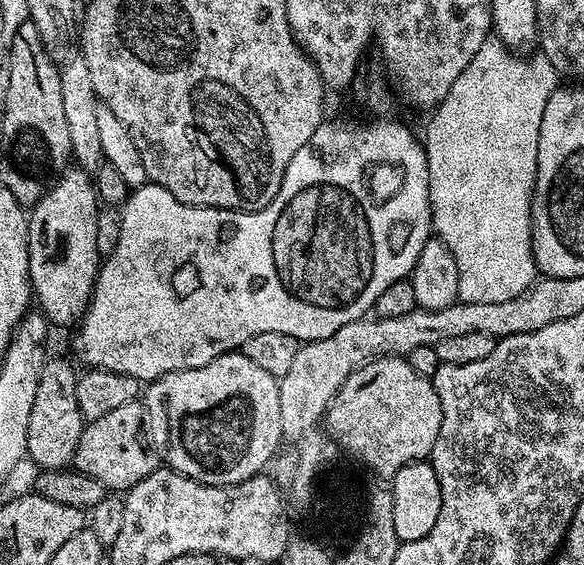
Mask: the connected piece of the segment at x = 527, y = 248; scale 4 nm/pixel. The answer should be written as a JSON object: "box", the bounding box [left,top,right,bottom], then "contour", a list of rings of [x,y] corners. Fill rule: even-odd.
{"box":[424,36,560,304],"contour":[[[496,36],[486,39],[484,44],[480,44],[480,52],[476,52],[476,56],[472,56],[472,64],[468,64],[468,68],[464,68],[464,72],[460,72],[460,76],[456,76],[456,84],[452,84],[452,88],[448,92],[448,96],[444,96],[444,100],[433,111],[434,114],[430,118],[430,123],[426,126],[426,138],[424,134],[424,145],[426,148],[426,159],[428,160],[428,184],[430,185],[430,220],[432,223],[433,233],[443,242],[444,245],[452,252],[452,256],[456,259],[456,272],[460,272],[460,288],[458,289],[458,301],[471,302],[472,304],[500,304],[500,300],[512,300],[516,296],[520,296],[533,286],[539,277],[540,271],[534,265],[534,253],[532,252],[532,232],[530,231],[530,201],[532,200],[532,192],[534,191],[534,181],[536,180],[536,152],[538,151],[538,141],[540,140],[540,120],[544,120],[544,104],[548,100],[548,96],[553,90],[558,89],[560,85],[560,75],[552,68],[552,64],[545,56],[537,56],[531,62],[525,62],[524,59],[518,58],[515,51],[509,46],[505,46]]]}

